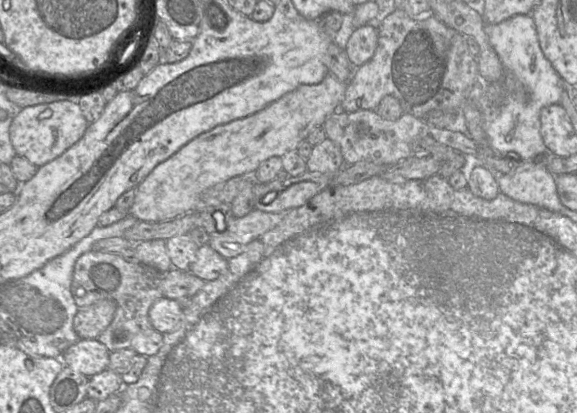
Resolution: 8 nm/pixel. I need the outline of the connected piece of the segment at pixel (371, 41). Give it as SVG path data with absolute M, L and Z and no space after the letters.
M366 24L355 29L347 39L345 52L354 69L373 57L377 49L378 37L379 28Z

